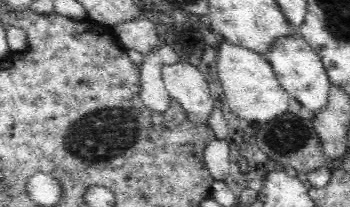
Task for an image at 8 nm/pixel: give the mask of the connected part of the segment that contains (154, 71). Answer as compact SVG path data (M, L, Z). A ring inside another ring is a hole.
M162 44L160 50L150 52L148 58L144 58L140 73L139 97L144 106L154 110L158 114L170 110L173 98L169 95L161 79L161 70L164 64L174 65L180 62L178 53L170 46Z

